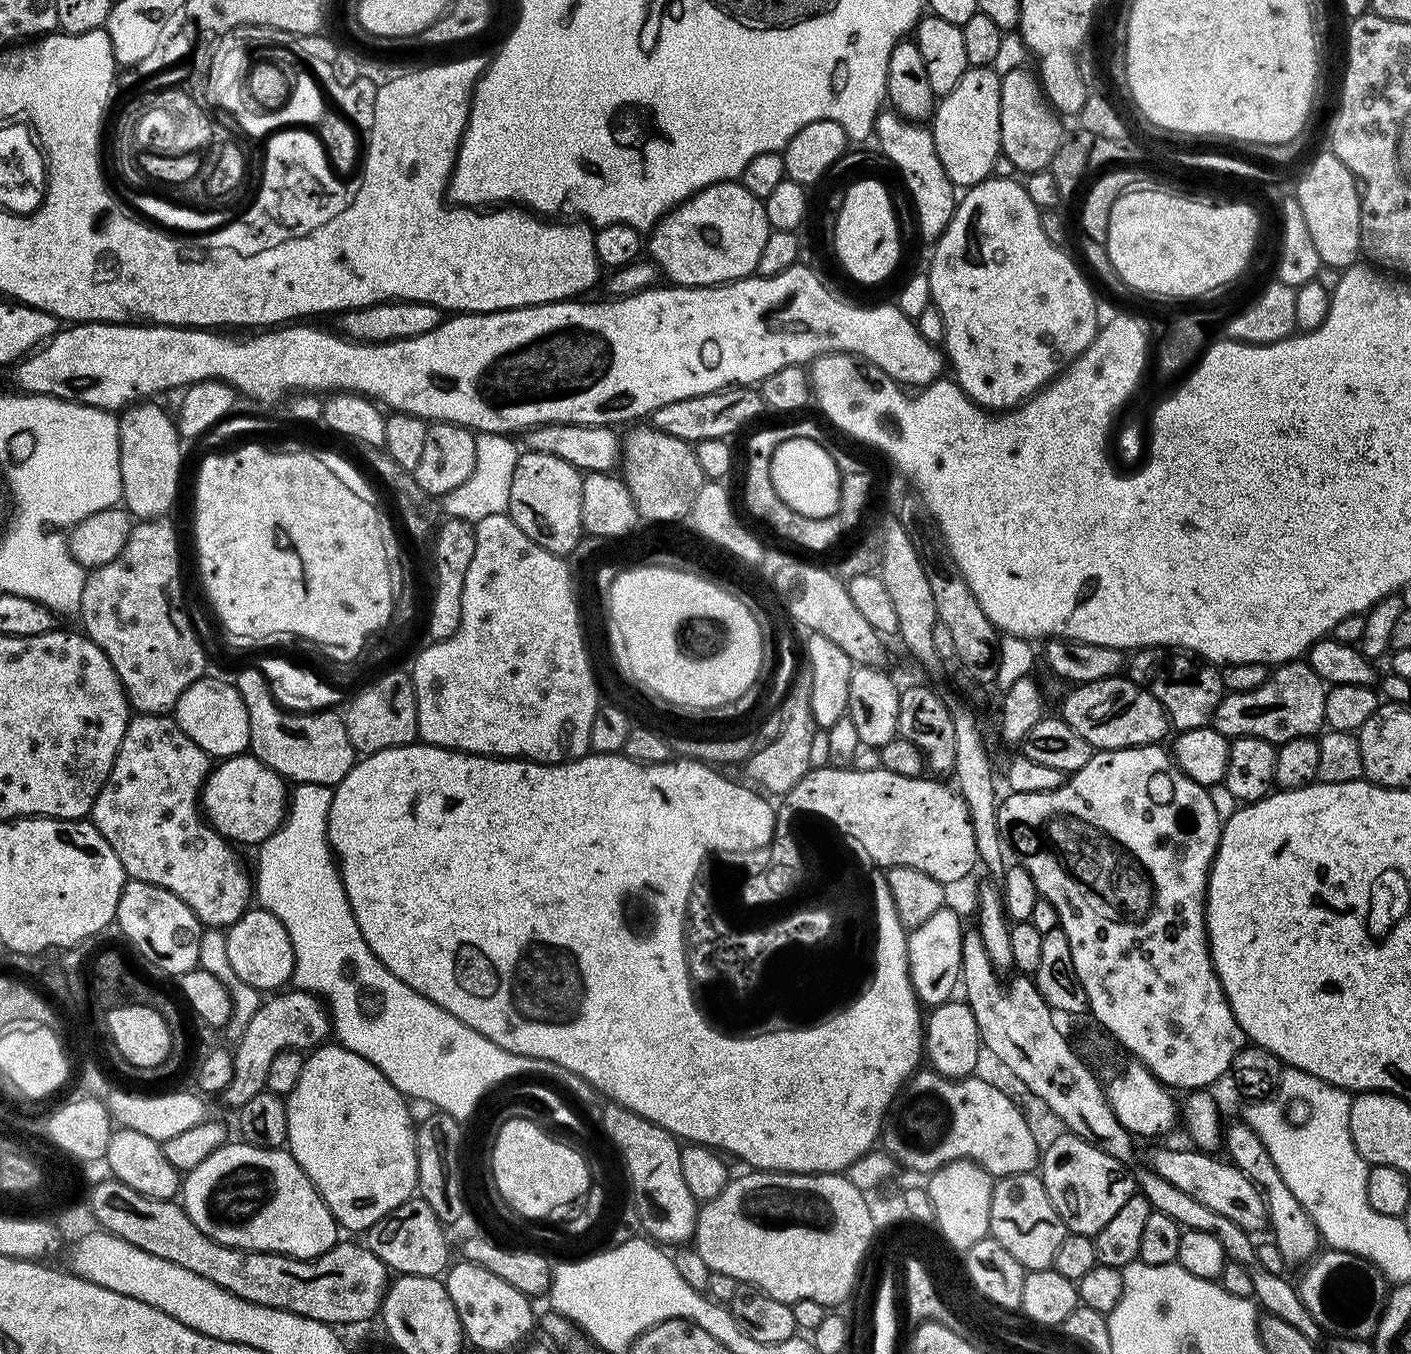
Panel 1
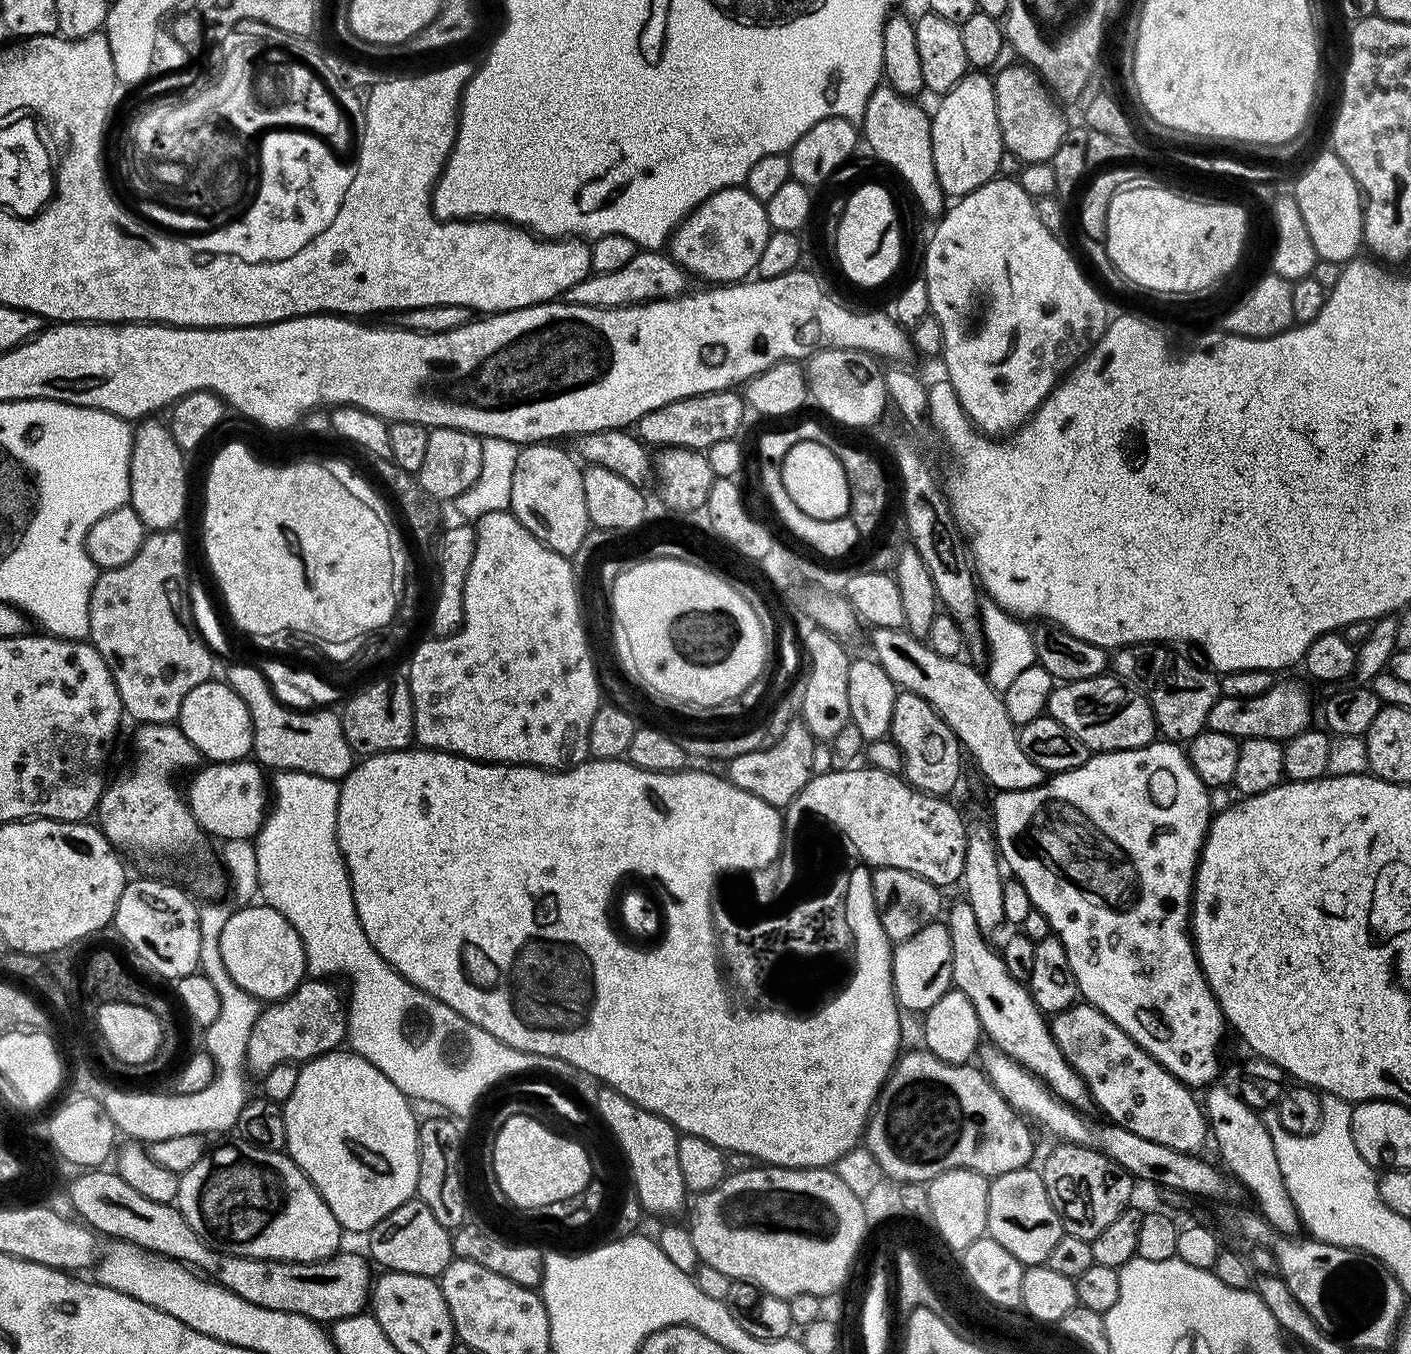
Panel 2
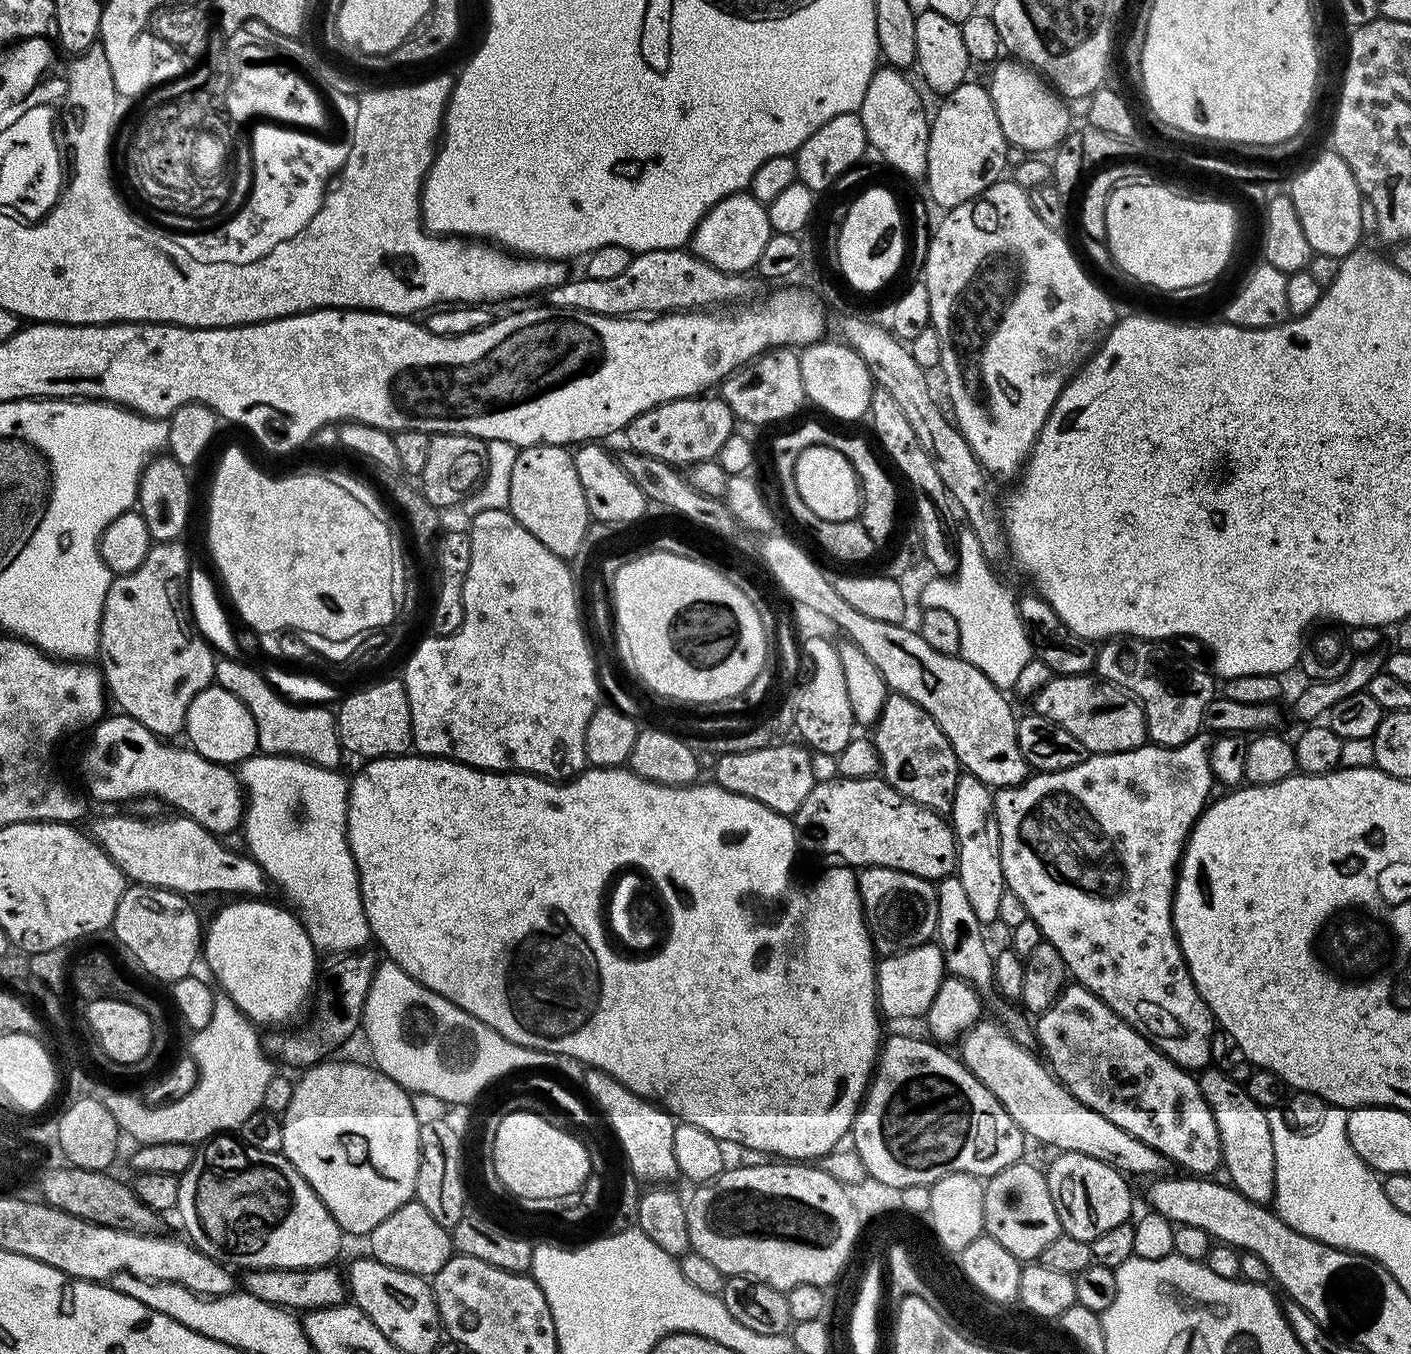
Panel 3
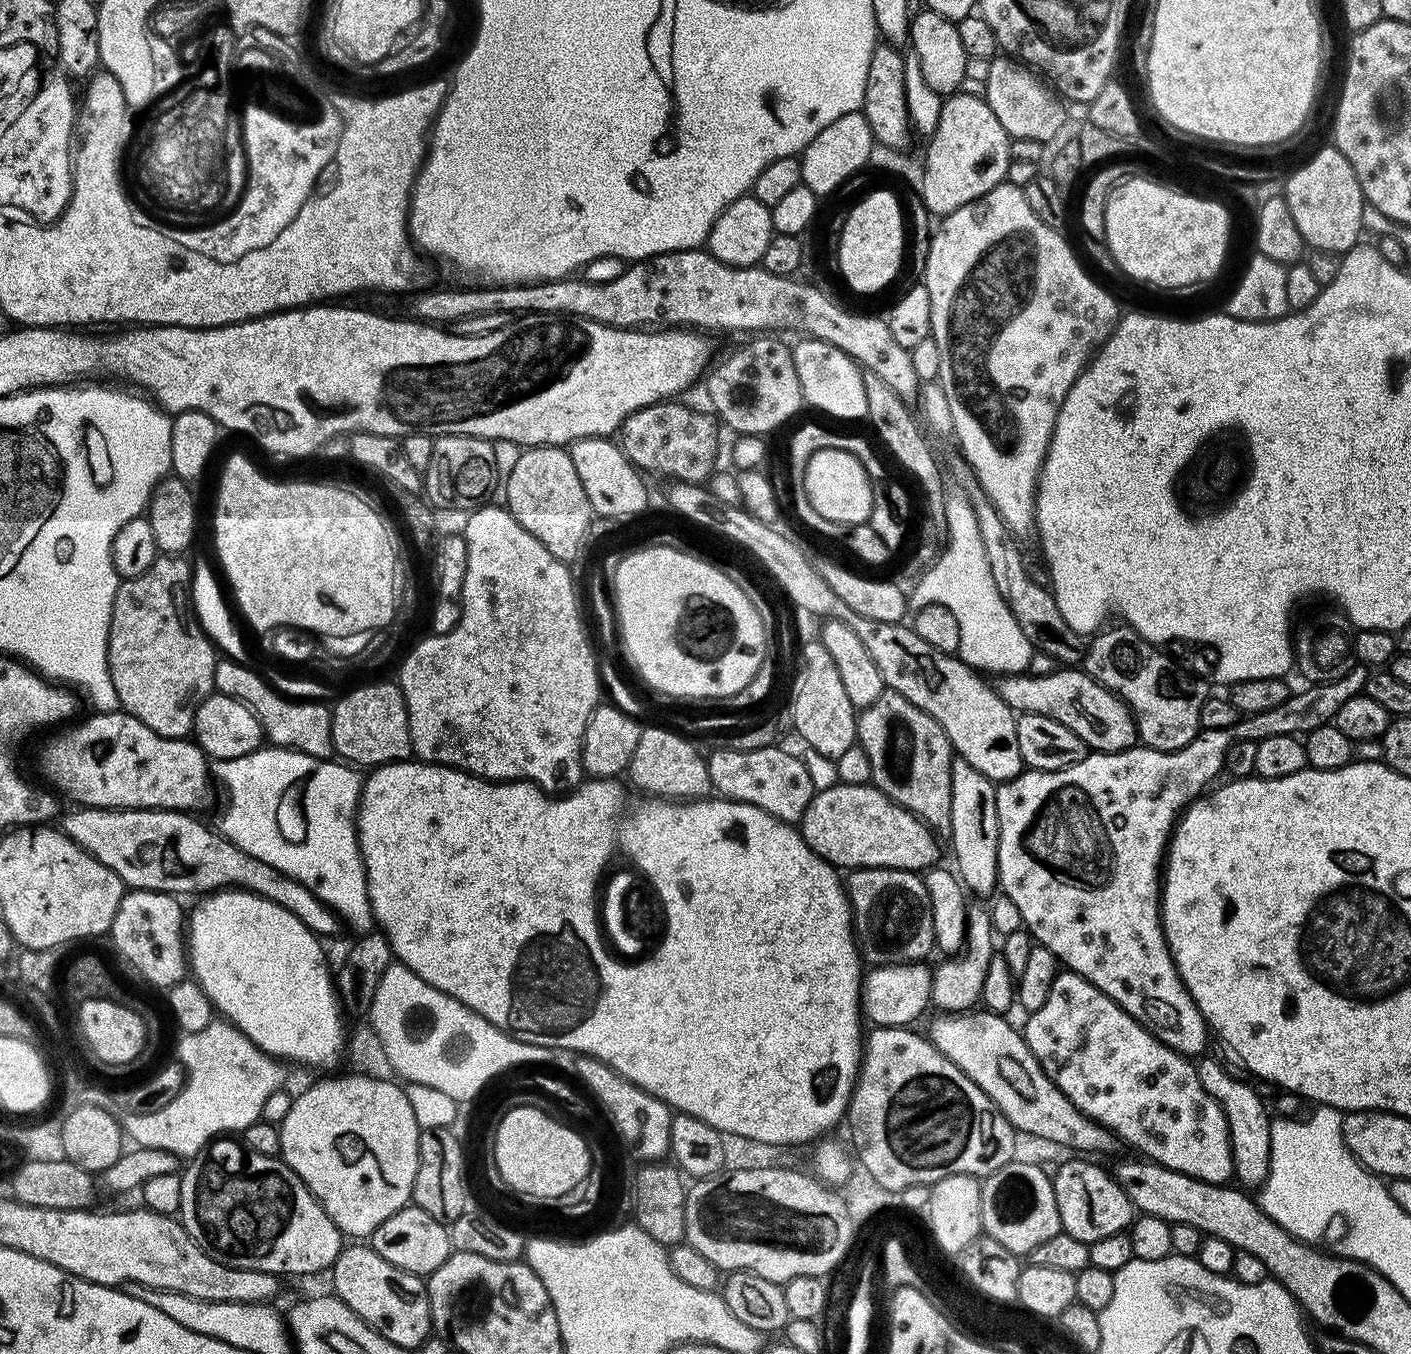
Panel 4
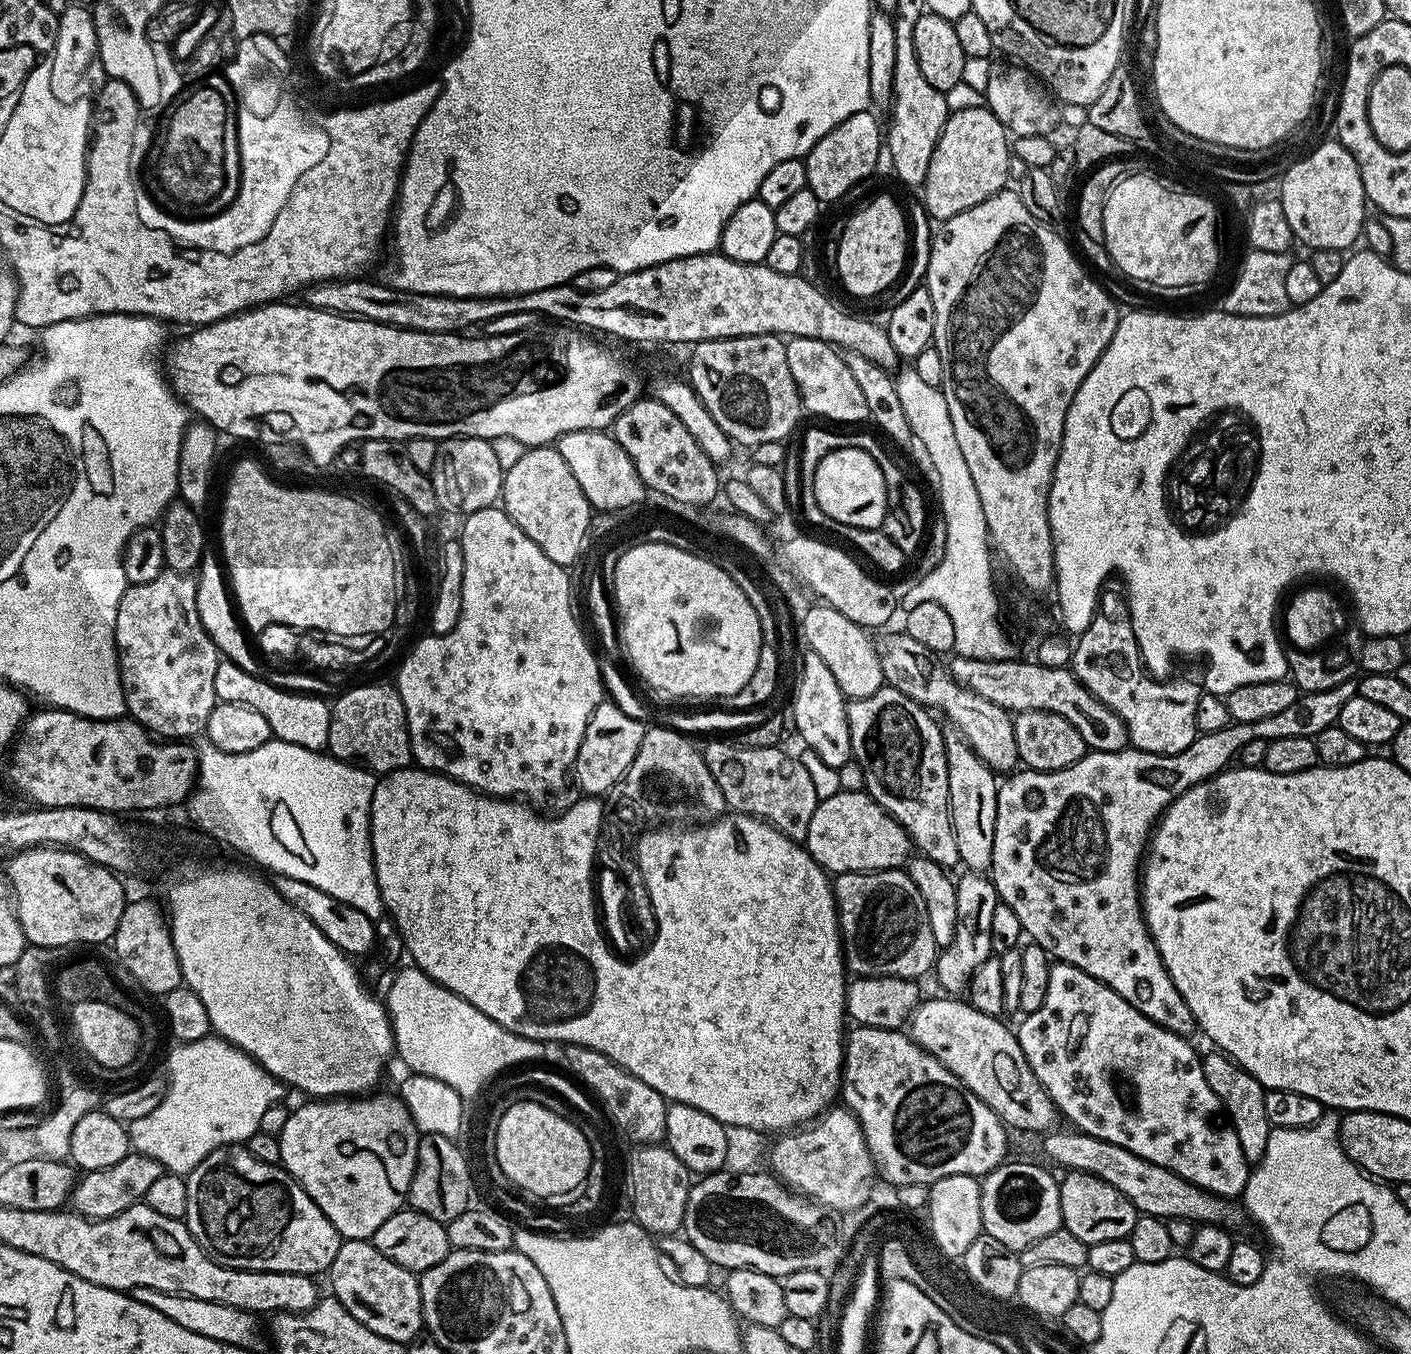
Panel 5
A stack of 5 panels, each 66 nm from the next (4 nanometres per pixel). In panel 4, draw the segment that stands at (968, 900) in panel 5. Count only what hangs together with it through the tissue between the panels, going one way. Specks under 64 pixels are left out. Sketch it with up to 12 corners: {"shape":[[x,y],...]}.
{"shape":[[968,904],[964,947],[932,968],[933,1009],[971,1012],[994,955],[988,904]]}

